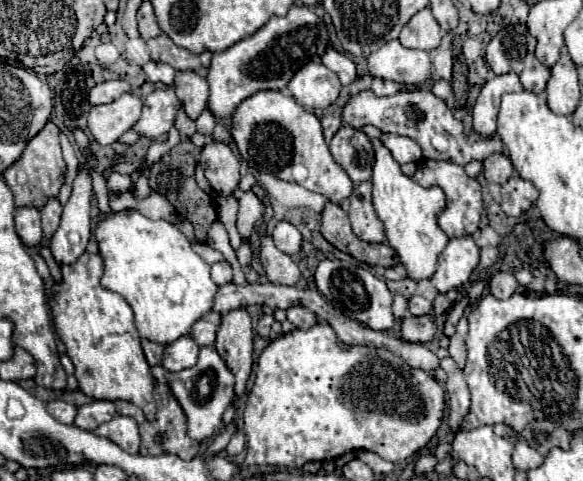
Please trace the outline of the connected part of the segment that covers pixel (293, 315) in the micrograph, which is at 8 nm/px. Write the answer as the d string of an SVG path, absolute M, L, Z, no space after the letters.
M291 305L287 309L287 319L297 327L297 329L309 329L313 327L317 321L315 315L311 315L311 311L307 311L307 307L299 307L299 305Z

